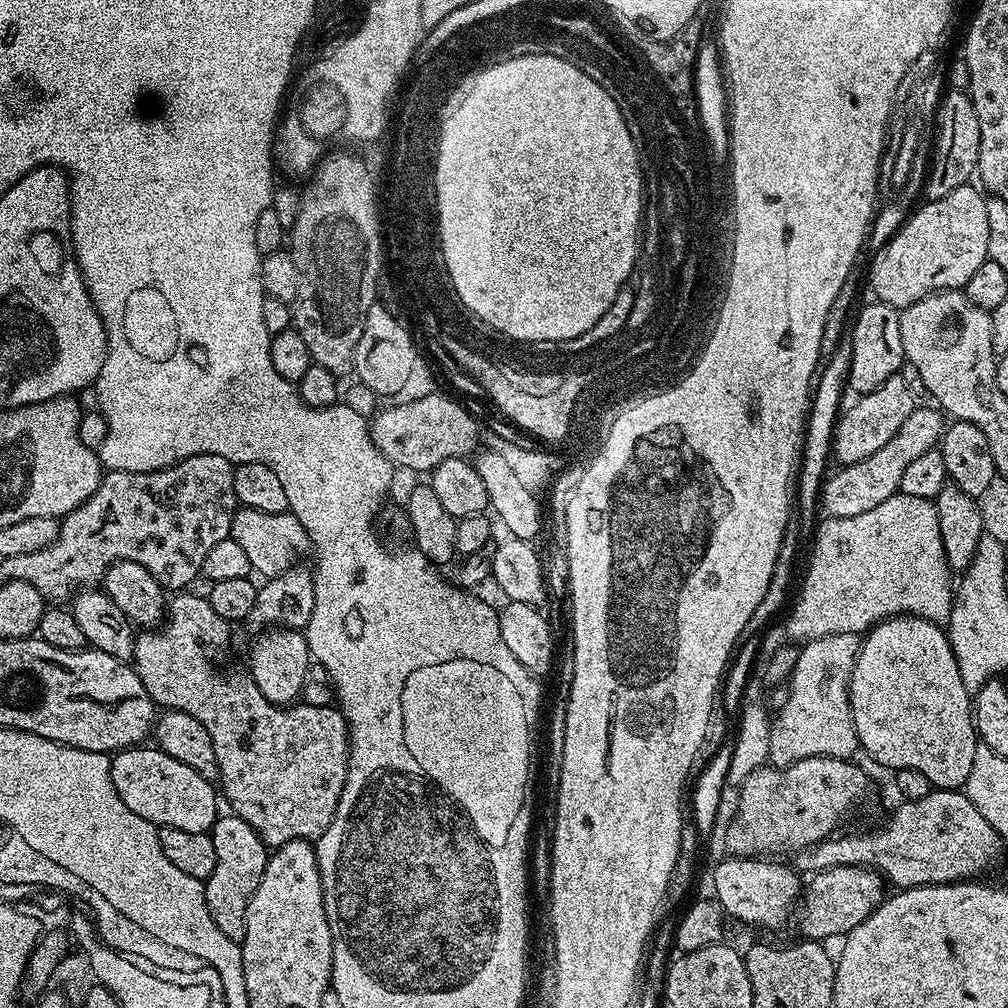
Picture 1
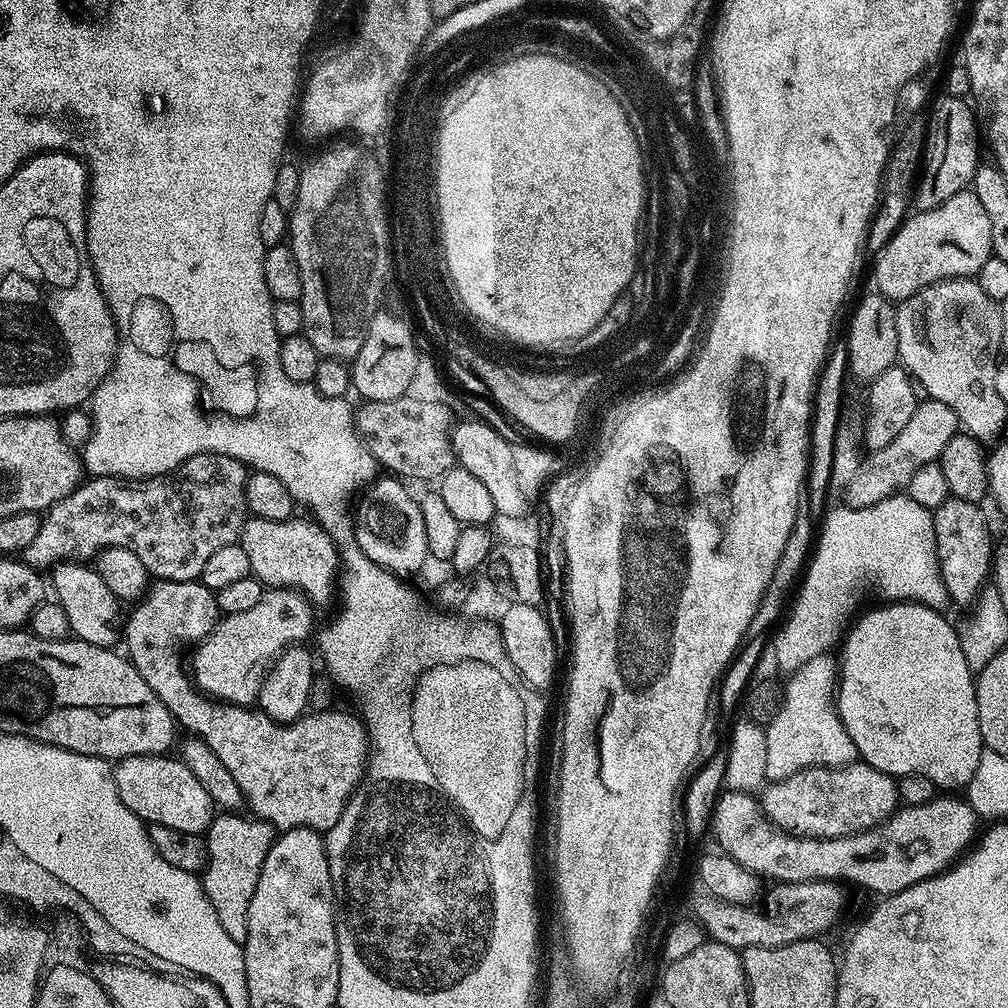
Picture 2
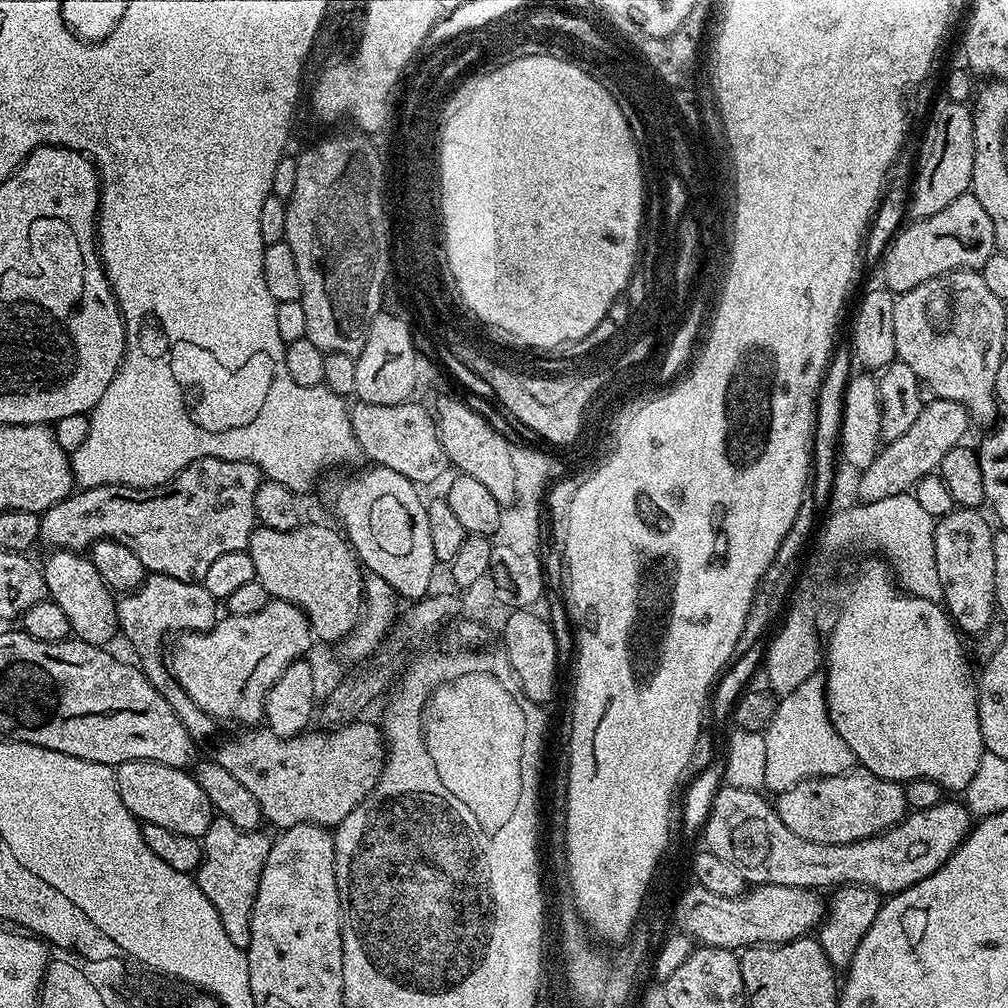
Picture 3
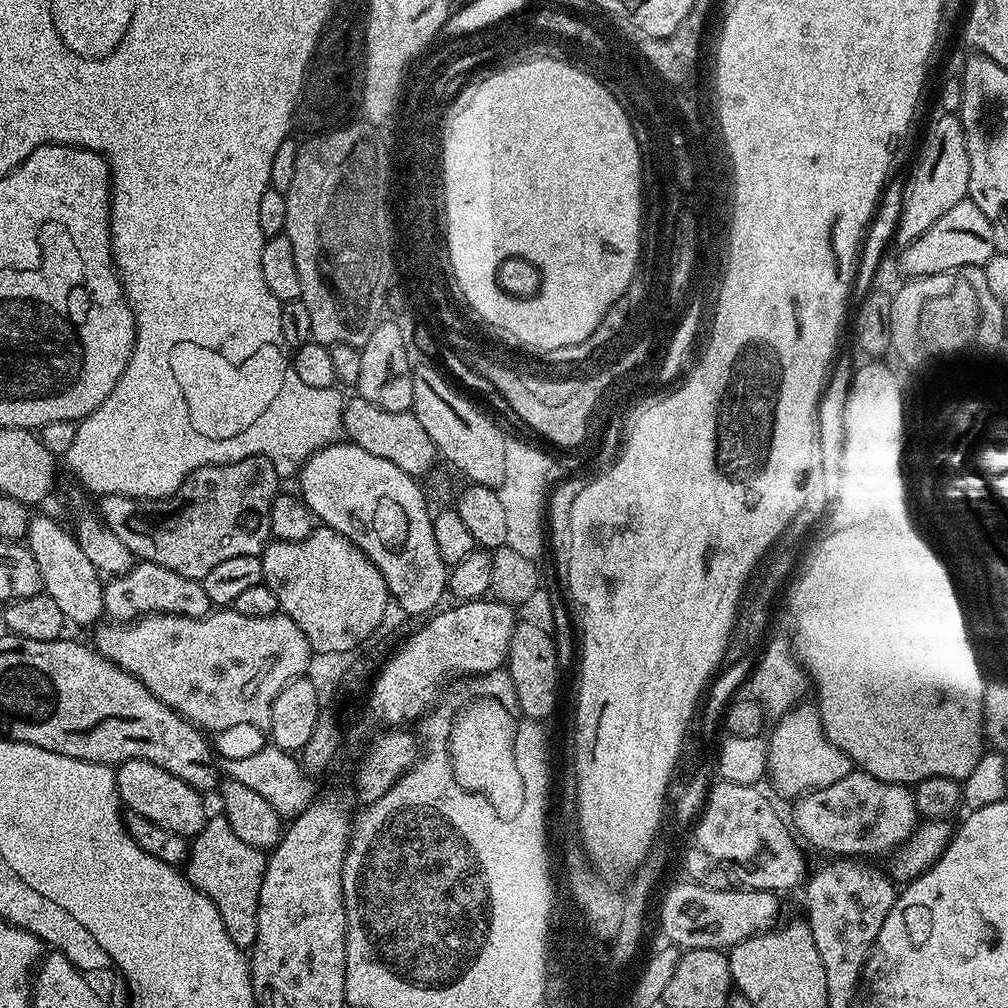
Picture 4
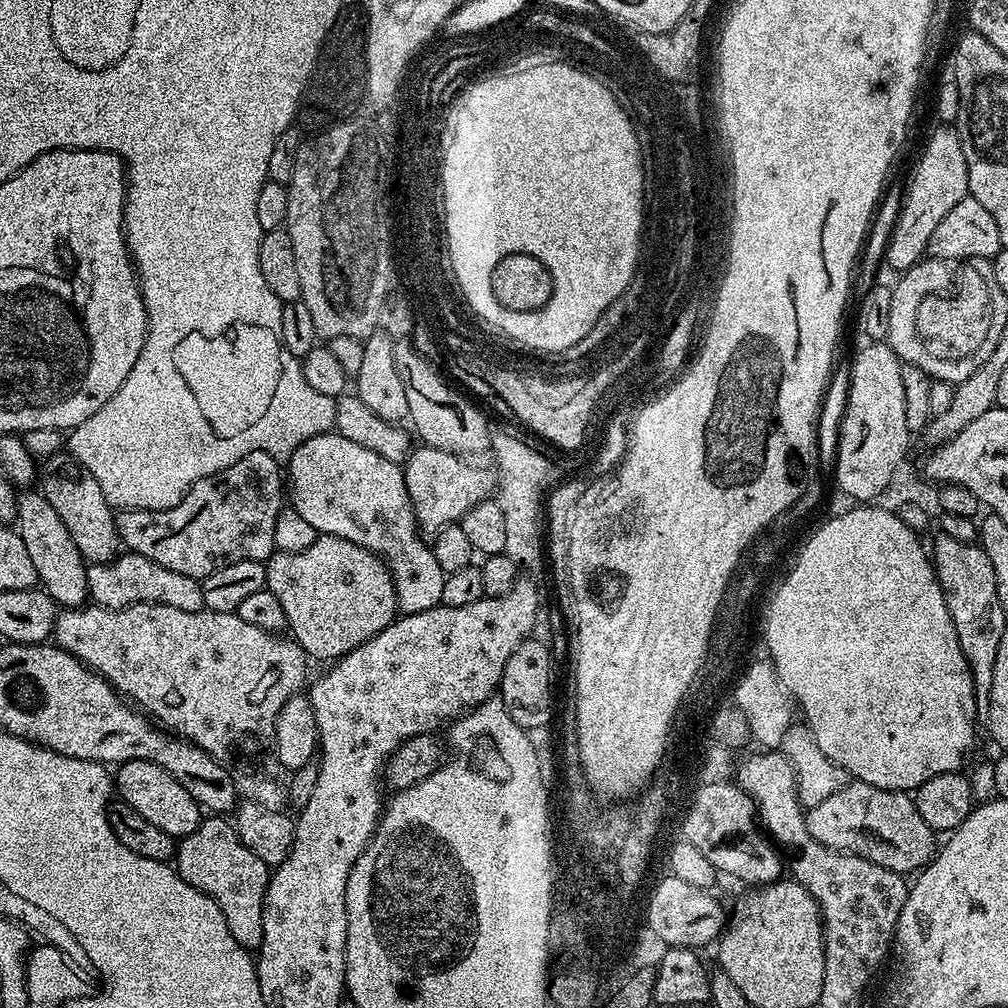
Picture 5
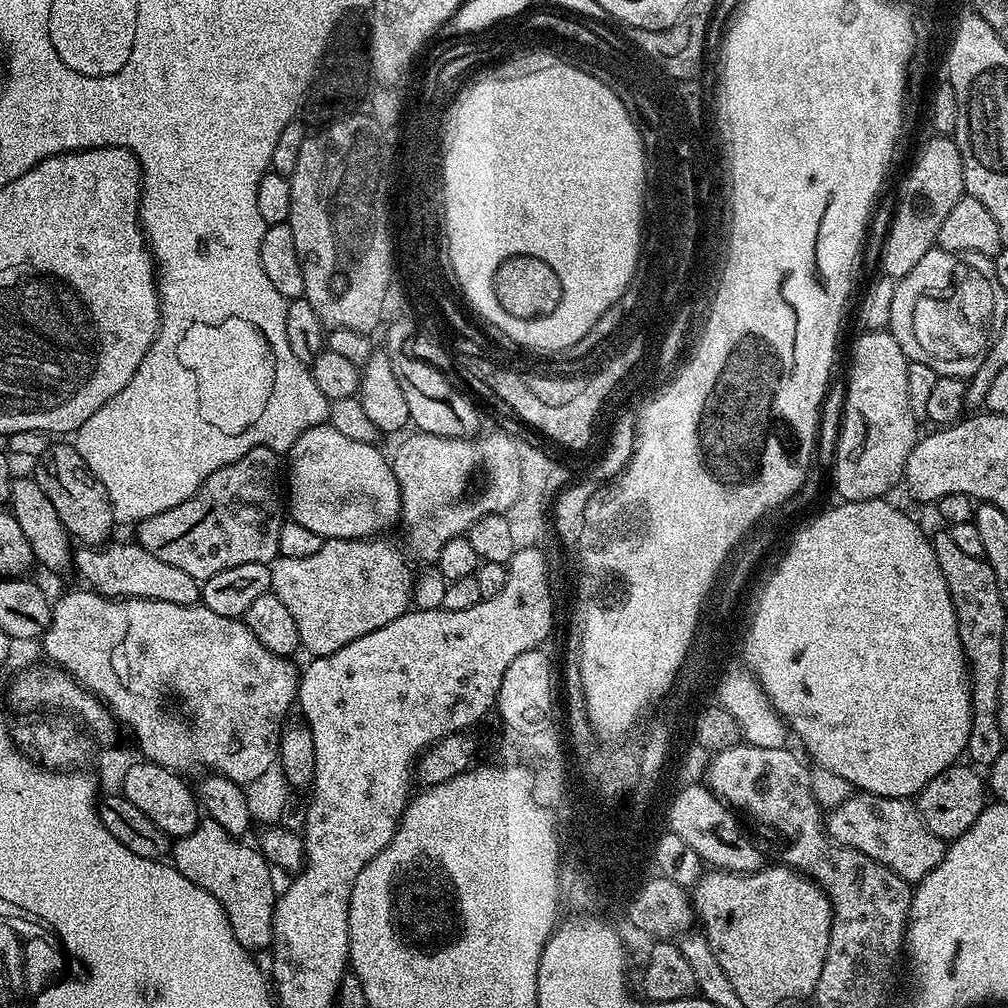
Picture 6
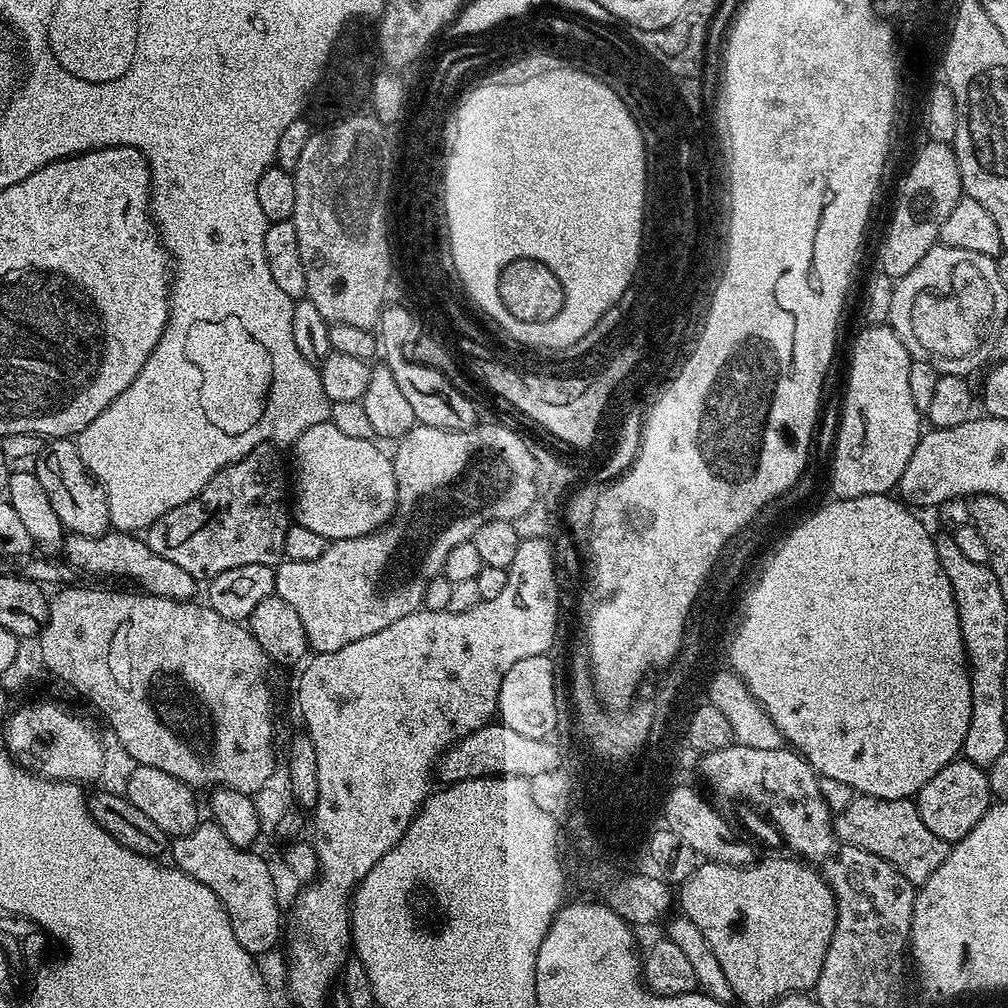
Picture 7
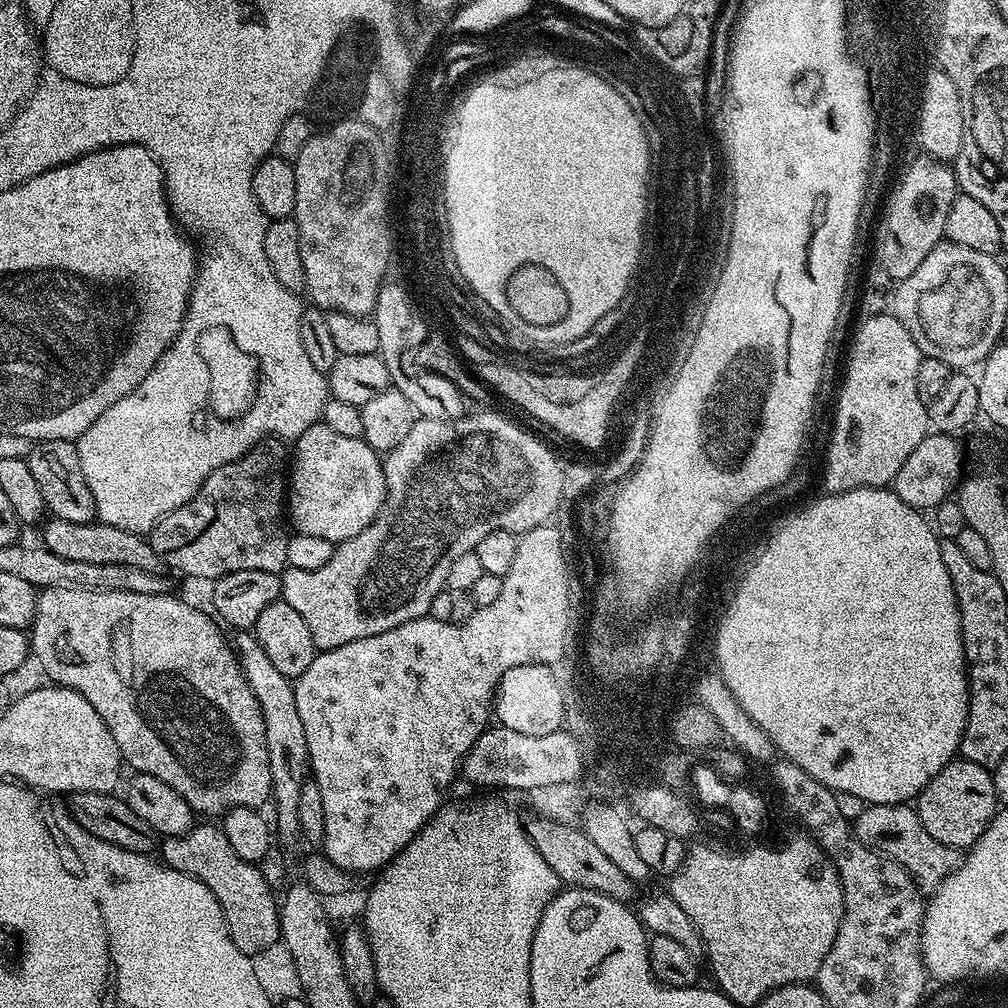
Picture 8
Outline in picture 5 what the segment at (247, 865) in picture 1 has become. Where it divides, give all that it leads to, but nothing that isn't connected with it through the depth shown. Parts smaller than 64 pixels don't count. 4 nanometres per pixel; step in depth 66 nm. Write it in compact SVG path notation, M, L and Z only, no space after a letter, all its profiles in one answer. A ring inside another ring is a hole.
M220 814L201 819L198 827L179 841L174 867L187 884L214 898L218 910L222 910L222 918L226 918L226 926L230 926L230 934L234 934L234 942L256 950L262 942L262 910L270 868L258 858L258 854L250 854L238 838L235 827L224 820L227 819Z

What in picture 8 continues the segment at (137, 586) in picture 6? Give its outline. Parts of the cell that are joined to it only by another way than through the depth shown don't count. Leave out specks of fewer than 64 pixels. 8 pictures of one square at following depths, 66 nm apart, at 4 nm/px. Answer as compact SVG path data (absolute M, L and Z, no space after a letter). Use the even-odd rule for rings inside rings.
M48 518L43 521L43 524L43 547L48 548L62 558L70 558L73 562L117 564L118 566L134 566L138 570L161 571L160 556L154 554L151 543L141 533L118 530L118 526L110 526L99 522L83 524L82 522L66 522L65 520Z

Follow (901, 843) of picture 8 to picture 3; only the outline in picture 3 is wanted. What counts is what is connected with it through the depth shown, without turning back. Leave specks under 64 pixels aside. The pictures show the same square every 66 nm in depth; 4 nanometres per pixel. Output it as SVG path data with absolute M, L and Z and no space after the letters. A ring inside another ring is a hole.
M863 770L843 772L837 776L812 776L779 793L775 797L774 807L776 814L782 818L782 822L786 822L786 826L790 826L795 836L823 844L849 844L877 836L879 832L893 828L909 811L903 787L899 783L883 780L874 773Z

